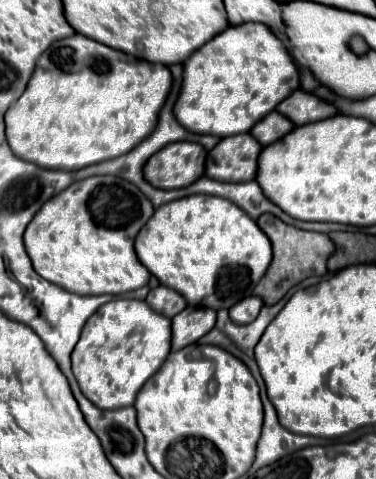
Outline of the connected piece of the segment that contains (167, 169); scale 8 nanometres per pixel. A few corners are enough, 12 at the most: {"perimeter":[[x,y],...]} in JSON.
{"perimeter":[[174,142],[144,164],[160,190],[184,188],[204,174],[206,150]]}

